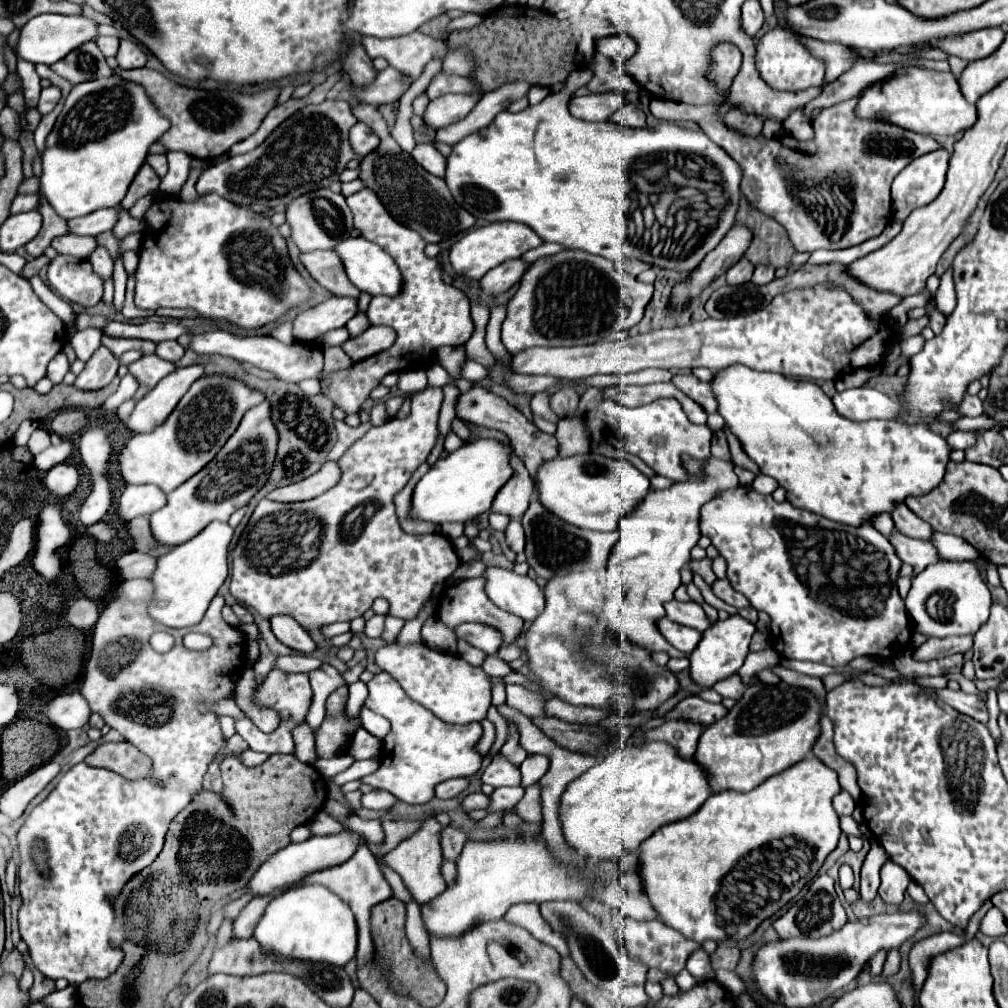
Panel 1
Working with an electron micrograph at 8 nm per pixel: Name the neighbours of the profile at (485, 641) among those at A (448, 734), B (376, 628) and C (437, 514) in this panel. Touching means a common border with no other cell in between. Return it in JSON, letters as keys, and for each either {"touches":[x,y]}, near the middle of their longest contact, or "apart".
{"A":"apart","B":"apart","C":"apart"}

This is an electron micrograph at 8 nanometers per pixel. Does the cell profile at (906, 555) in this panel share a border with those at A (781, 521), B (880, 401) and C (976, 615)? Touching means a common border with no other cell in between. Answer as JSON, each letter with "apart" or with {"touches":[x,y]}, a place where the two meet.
{"A":{"touches":[894,550]},"B":"apart","C":{"touches":[926,566]}}

